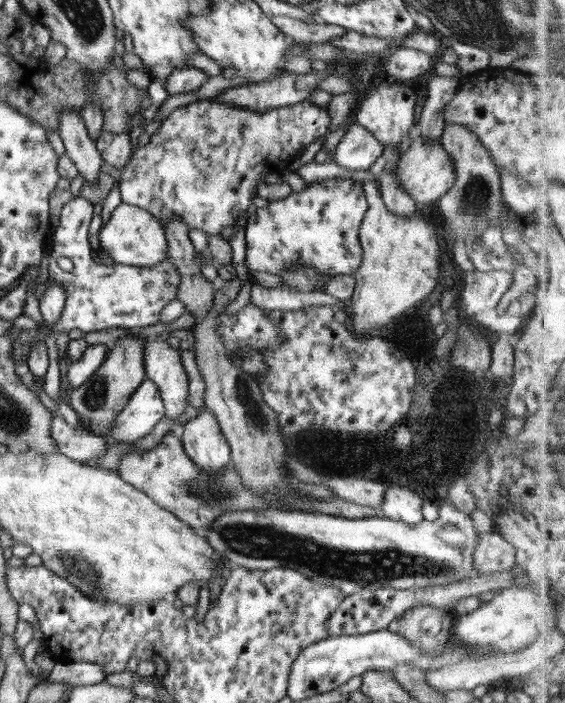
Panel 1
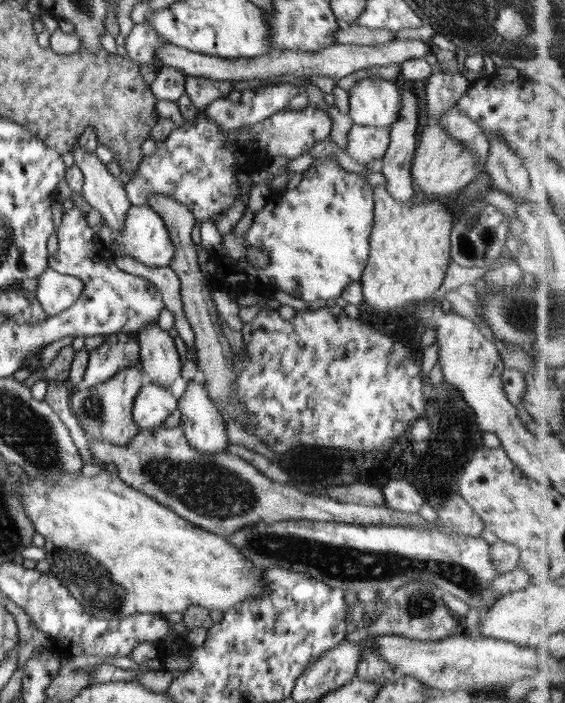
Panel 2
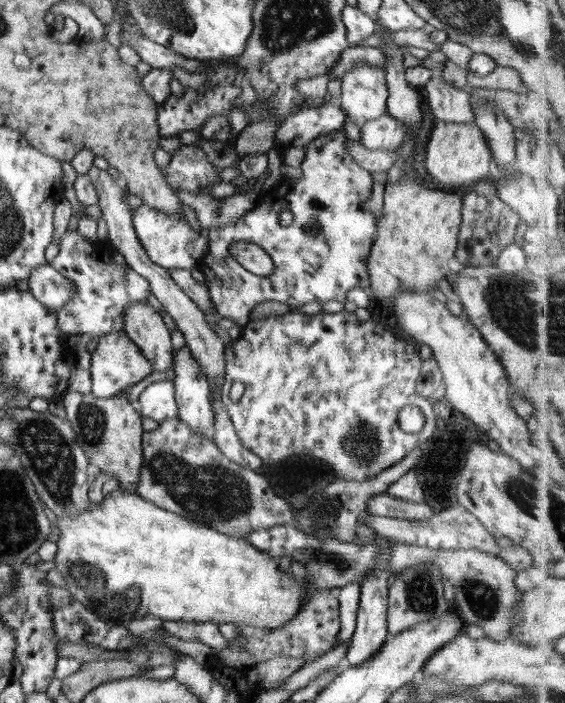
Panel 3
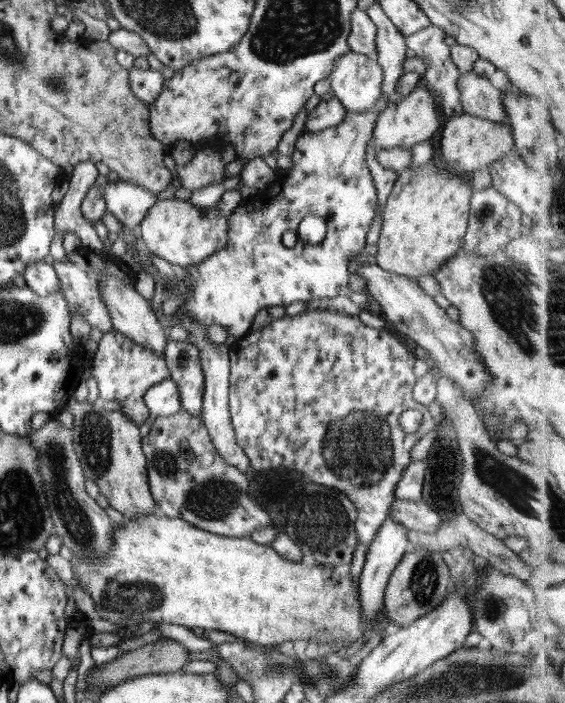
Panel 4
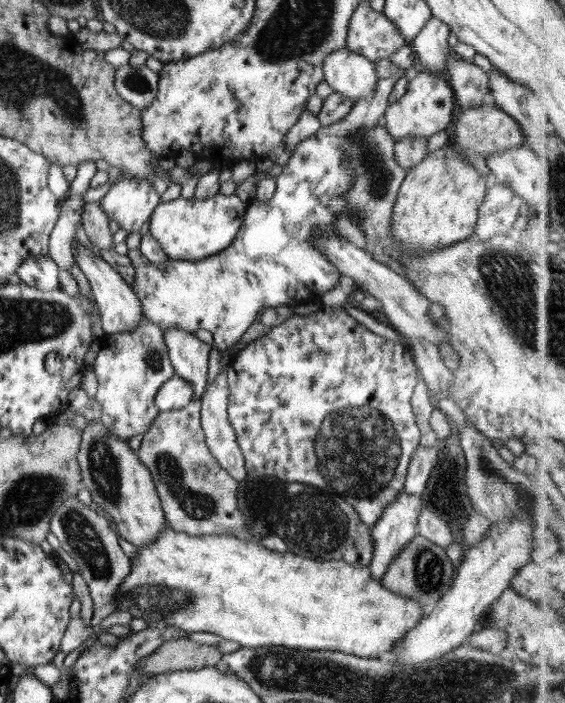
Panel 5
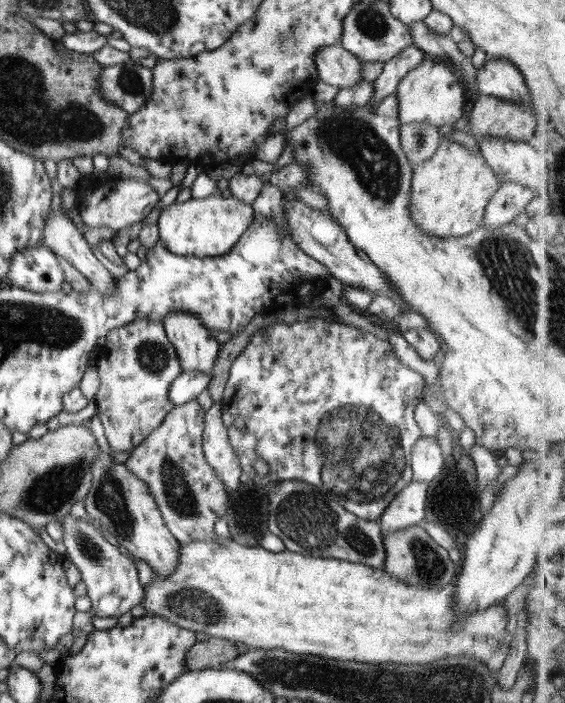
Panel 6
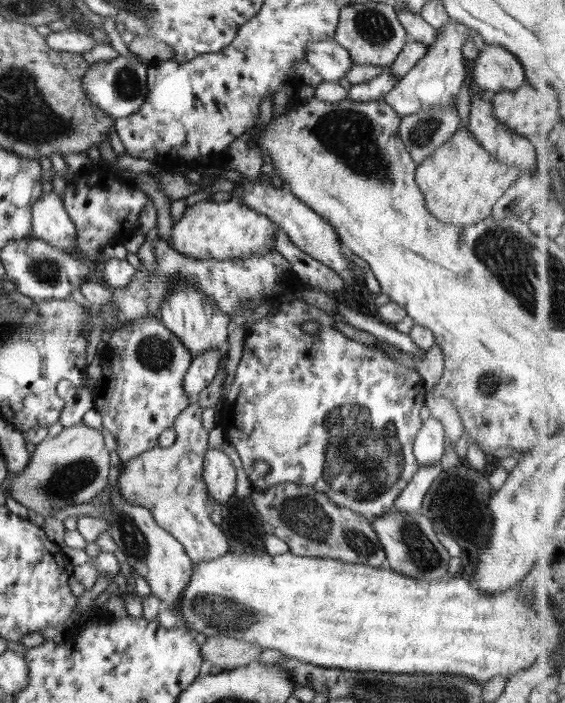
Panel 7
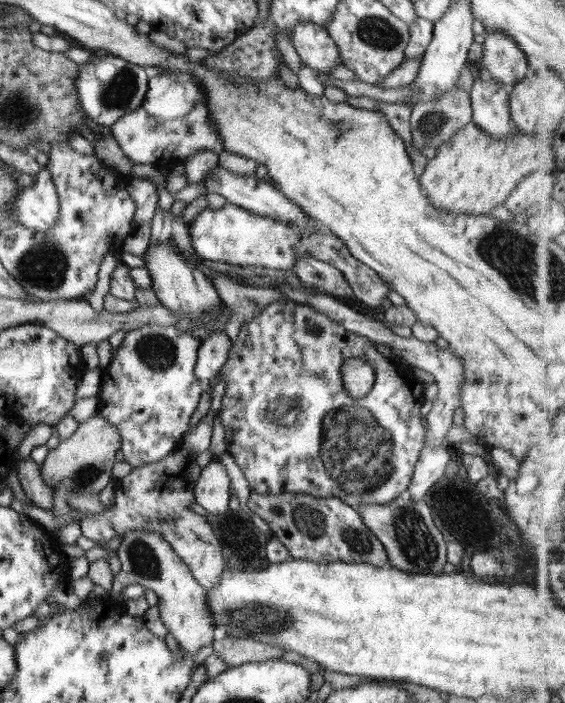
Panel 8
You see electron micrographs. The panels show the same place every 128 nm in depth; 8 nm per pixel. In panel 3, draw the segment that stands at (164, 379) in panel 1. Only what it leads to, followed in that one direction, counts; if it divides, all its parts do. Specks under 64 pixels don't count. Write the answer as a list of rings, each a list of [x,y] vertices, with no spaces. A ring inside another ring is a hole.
[[[133,302],[124,310],[122,329],[152,363],[153,370],[166,372],[173,366],[170,331],[161,315],[148,302]]]

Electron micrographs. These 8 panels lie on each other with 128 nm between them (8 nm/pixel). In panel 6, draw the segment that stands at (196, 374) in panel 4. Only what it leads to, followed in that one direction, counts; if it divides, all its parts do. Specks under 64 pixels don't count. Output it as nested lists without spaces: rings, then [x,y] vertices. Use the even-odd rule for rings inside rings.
[[[190,312],[170,313],[163,321],[163,328],[176,349],[184,371],[212,373],[220,344],[202,321]]]

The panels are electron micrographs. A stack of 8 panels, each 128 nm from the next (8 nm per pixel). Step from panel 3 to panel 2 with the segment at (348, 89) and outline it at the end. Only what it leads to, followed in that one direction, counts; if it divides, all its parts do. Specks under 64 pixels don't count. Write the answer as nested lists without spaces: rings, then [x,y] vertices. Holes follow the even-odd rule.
[[[375,75],[360,79],[348,91],[353,124],[391,128],[403,107],[403,90]]]

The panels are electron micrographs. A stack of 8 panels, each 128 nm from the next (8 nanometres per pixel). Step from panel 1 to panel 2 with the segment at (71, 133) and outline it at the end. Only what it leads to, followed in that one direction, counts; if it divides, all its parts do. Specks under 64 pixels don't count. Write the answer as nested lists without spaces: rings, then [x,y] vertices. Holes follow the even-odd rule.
[[[79,140],[73,144],[71,152],[74,155],[75,165],[84,174],[84,186],[80,198],[86,199],[86,202],[102,215],[102,221],[108,225],[116,235],[124,228],[126,214],[132,204],[126,197],[126,186],[120,178],[114,178],[106,169],[106,165],[96,156],[95,152],[84,150]]]

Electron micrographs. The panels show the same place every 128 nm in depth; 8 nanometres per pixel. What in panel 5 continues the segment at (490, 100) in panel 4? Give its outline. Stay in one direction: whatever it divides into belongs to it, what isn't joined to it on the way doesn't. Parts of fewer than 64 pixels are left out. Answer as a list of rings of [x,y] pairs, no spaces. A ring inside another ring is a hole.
[[[453,49],[447,56],[448,81],[455,99],[464,109],[482,106],[490,94],[489,74],[473,61],[460,58]]]

